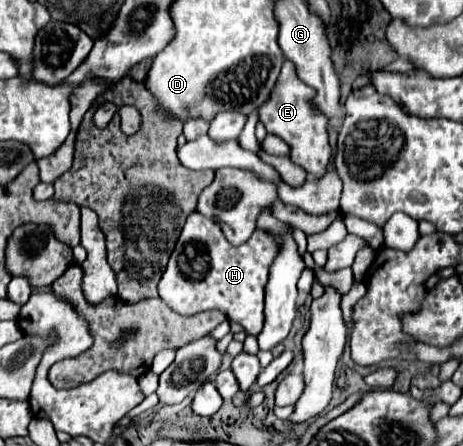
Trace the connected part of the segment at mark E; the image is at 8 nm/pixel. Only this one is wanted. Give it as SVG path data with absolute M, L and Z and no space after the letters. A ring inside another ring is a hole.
M285 61L269 101L259 109L259 119L263 121L267 133L281 137L291 147L289 157L297 165L315 177L323 177L331 159L331 147L327 141L327 117L315 107L313 95L313 87L301 83L301 79L297 79L297 71L293 71L293 63Z

